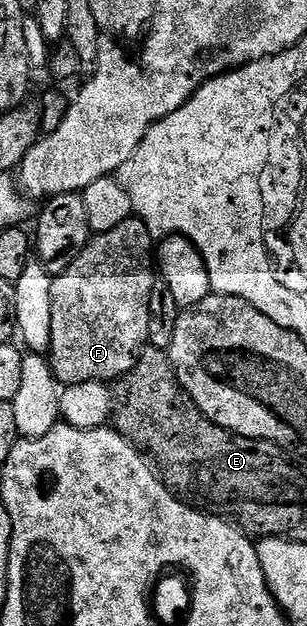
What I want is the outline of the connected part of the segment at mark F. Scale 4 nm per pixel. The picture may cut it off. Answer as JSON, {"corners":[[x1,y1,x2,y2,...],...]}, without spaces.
{"corners":[[133,215,126,223,118,223,114,231,95,234,88,246,66,267,66,271,52,278,50,299,54,307,52,320,52,374,61,386,103,381,115,383,126,376,139,361,148,345,150,331,150,295,158,280,154,268,154,239,139,217]]}

